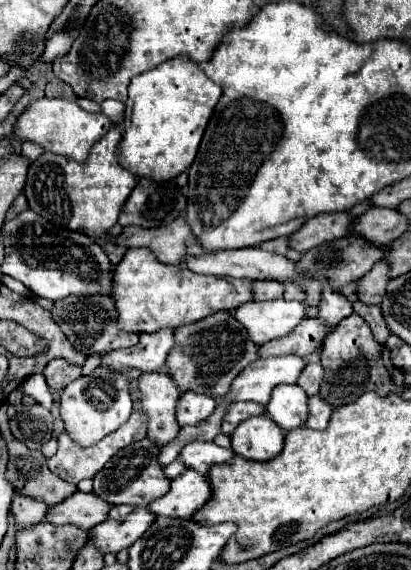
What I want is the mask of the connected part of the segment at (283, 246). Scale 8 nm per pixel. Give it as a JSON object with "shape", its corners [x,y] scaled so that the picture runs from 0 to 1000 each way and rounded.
{"shape":[[[669,419],[669,423],[647,423],[633,430],[633,435],[664,442],[664,444],[679,444],[679,447],[693,447],[698,440],[703,440],[703,419]]]}

